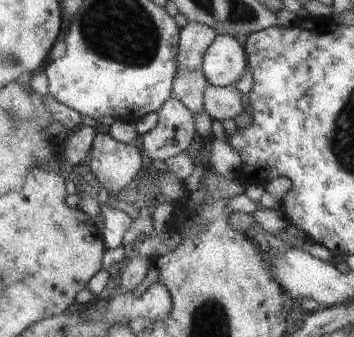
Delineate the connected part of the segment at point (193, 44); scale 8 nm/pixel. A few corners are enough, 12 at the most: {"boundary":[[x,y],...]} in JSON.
{"boundary":[[183,24],[179,68],[203,70],[217,32],[205,24]]}

